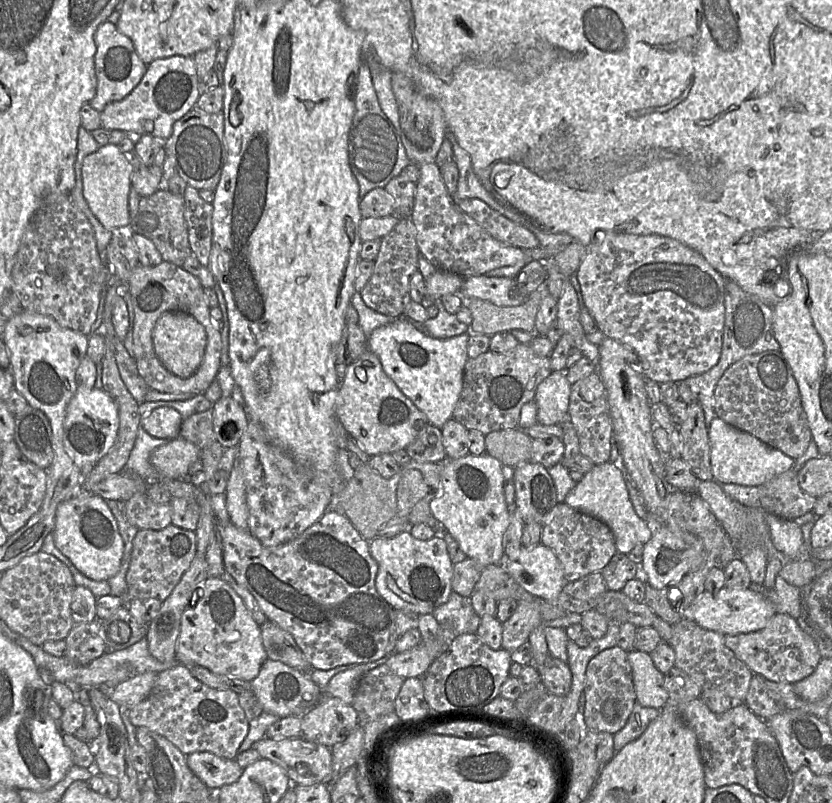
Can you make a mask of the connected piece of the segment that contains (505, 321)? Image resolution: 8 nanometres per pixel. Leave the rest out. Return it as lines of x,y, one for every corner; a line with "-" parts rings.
547,279
545,285
533,292
522,305
497,306
478,298
465,297
463,304
472,313
470,330
493,336
498,332
511,330
535,331
535,319
542,299
548,294

